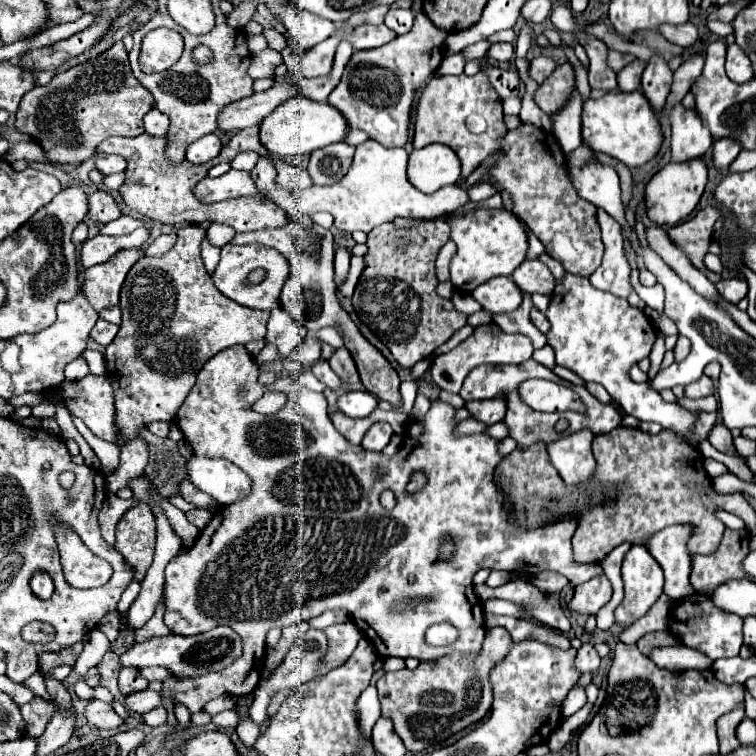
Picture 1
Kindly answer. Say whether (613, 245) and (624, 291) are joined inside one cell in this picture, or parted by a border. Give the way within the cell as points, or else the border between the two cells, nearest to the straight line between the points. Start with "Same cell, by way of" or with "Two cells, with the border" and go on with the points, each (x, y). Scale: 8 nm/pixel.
Same cell, by way of (621, 269)

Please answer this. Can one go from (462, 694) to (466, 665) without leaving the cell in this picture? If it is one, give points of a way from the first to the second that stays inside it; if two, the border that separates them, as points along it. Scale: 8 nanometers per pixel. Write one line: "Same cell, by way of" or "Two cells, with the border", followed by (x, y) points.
Same cell, by way of (461, 680)

